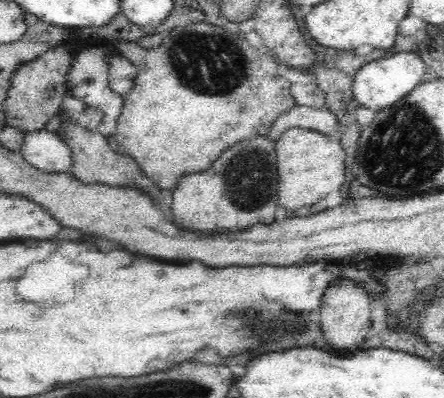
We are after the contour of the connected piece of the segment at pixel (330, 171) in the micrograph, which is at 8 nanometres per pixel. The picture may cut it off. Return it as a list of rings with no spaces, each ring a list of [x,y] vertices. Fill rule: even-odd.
[[[293,127],[281,134],[274,147],[278,170],[277,202],[288,214],[305,213],[331,191],[340,190],[345,180],[345,151],[338,139],[315,130]]]

